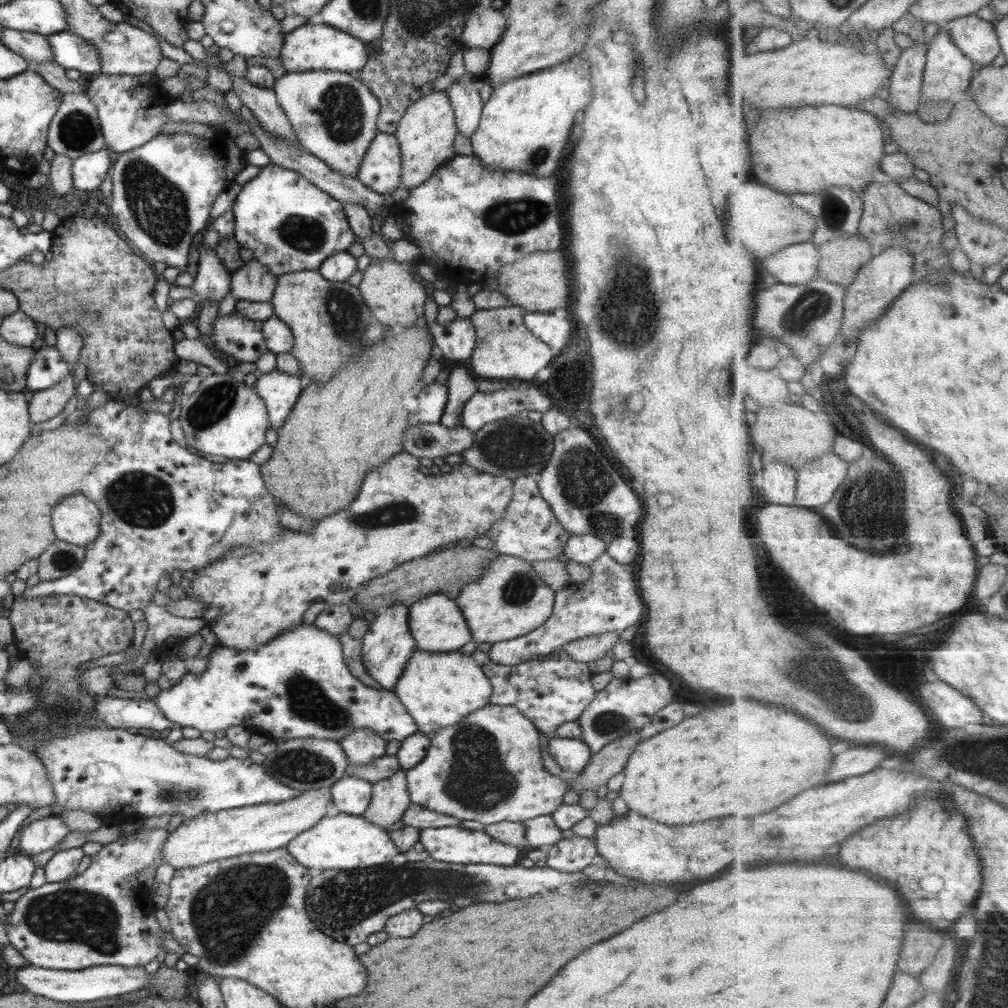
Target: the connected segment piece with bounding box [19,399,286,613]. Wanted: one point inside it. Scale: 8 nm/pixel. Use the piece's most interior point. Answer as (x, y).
(164, 507)

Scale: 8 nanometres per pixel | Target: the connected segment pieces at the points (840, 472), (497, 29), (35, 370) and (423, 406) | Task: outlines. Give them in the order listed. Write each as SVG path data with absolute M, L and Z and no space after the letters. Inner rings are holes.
M826 453L804 465L799 470L798 504L822 510L846 481L850 465L836 453Z
M474 6L464 18L462 42L467 49L490 49L500 41L506 27L504 11Z
M46 346L44 350L34 353L26 374L27 389L30 393L46 390L72 374L68 362L64 362L62 357L55 346Z
M434 381L419 387L416 391L418 401L418 420L426 424L440 422L442 413L448 400L447 385Z

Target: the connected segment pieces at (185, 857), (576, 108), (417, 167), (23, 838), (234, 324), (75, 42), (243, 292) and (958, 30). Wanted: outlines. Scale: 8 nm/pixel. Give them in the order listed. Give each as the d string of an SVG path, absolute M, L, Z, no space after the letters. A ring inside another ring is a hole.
M322 787L320 790L305 790L302 793L298 793L298 797L290 798L290 800L284 802L218 810L218 812L208 812L200 814L196 818L184 820L180 826L168 834L168 838L166 838L164 846L162 846L164 863L168 863L178 870L206 864L215 860L241 856L242 854L254 852L266 853L285 847L290 840L296 838L298 834L314 828L326 816L328 802L332 800L330 794L330 787Z
M571 58L568 62L562 62L552 68L532 72L512 78L504 84L500 84L492 91L492 96L483 105L481 120L477 131L471 135L474 155L492 173L526 173L536 174L542 178L548 178L552 174L558 174L563 162L562 152L568 144L574 118L591 103L592 78L590 78L590 66L584 58Z
M432 91L414 102L398 122L393 135L399 143L401 154L402 188L412 189L430 179L444 164L458 154L453 146L457 127L452 106L445 91Z
M52 815L30 822L20 831L20 844L17 851L30 857L46 852L60 843L70 833L68 825L61 817Z
M238 312L216 314L211 345L230 359L230 362L256 363L268 351L262 334L263 321L250 320Z
M67 30L49 34L48 42L54 52L54 62L65 70L78 70L81 73L100 72L100 54L84 38Z
M254 258L230 276L230 290L239 300L270 302L277 276Z
M983 14L960 17L950 22L948 29L952 32L954 42L961 46L962 50L974 59L978 66L990 66L1003 52L1000 42L1000 34L997 24L988 21L988 16Z

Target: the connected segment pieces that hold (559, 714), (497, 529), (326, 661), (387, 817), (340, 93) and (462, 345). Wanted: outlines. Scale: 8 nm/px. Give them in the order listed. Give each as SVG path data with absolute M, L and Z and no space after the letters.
M563 649L514 666L488 661L482 666L482 670L493 686L490 704L514 706L534 723L540 734L546 734L549 738L555 736L560 724L577 721L597 693L592 686L593 673L588 665L568 658Z
M524 475L513 479L513 495L506 515L496 521L485 534L494 542L493 550L497 553L516 556L530 563L560 558L570 535L558 522L548 502L542 498L535 478Z
M300 623L292 629L282 631L255 650L239 652L220 646L209 657L204 672L187 672L178 684L161 690L159 696L153 699L168 721L178 728L192 726L200 732L215 732L242 725L251 731L262 730L278 743L292 738L318 738L340 742L340 739L356 729L372 729L386 739L386 742L402 741L418 731L418 725L396 693L393 690L374 689L360 682L344 662L339 638L326 630L318 629L314 623Z
M394 771L390 777L373 782L373 792L368 810L362 814L366 821L388 830L392 824L402 820L404 811L411 805L406 788L406 771Z
M325 70L286 71L280 79L275 80L272 89L276 94L278 105L295 131L302 148L319 160L326 162L335 172L343 176L357 177L357 171L366 151L370 148L370 142L378 132L376 117L380 111L380 104L374 94L371 94L372 90L358 80L355 74Z
M417 269L415 271L414 279L425 287L427 293L424 317L434 337L434 349L440 354L440 358L445 358L450 363L468 364L476 346L476 330L472 320L455 316L451 321L439 323L438 305L432 297L438 285L423 279Z

